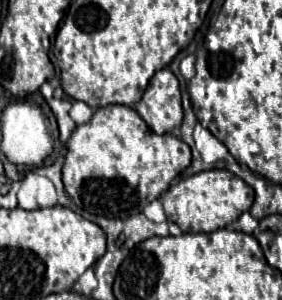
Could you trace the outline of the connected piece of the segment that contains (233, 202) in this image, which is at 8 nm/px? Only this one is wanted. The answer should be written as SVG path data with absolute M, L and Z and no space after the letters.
M213 168L179 180L167 190L167 194L163 192L159 200L163 202L167 220L175 222L183 232L215 232L247 212L255 200L255 192L229 170Z

